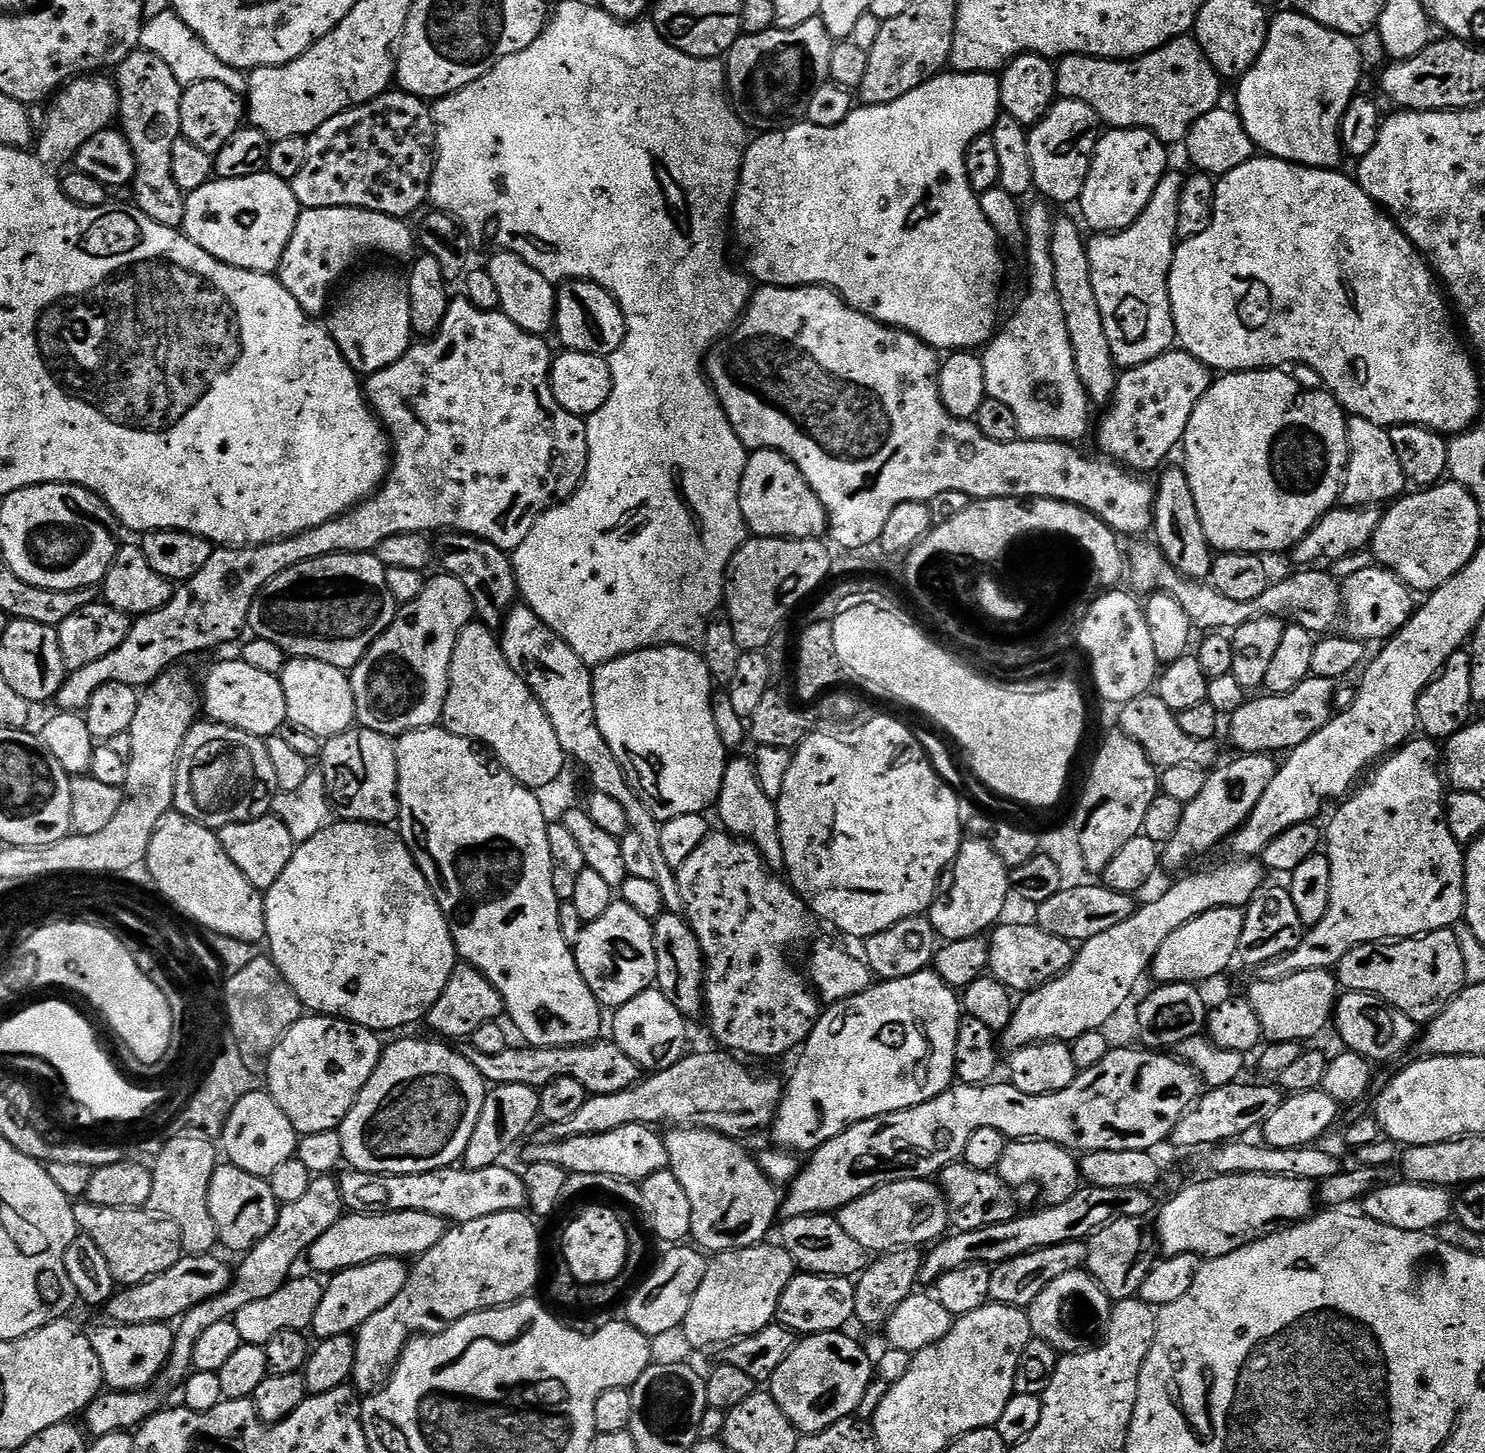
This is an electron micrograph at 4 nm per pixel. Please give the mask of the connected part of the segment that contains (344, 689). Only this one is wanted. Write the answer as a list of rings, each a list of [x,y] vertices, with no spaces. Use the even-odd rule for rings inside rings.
[[[292,658],[279,674],[282,690],[286,690],[288,723],[310,730],[310,734],[327,738],[347,732],[356,724],[354,690],[349,673],[326,662]]]

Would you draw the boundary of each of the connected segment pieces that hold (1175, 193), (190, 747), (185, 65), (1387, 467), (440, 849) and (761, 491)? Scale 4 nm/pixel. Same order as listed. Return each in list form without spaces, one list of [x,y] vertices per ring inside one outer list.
[[[1165,172],[1146,210],[1142,210],[1130,227],[1121,232],[1096,234],[1087,241],[1090,278],[1098,298],[1098,310],[1102,310],[1102,326],[1106,328],[1112,361],[1121,369],[1142,366],[1177,343],[1168,293],[1168,271],[1176,252],[1178,202],[1185,179],[1185,173]]]
[[[193,724],[176,763],[175,811],[188,820],[219,830],[234,822],[250,822],[269,815],[277,791],[274,766],[261,737],[225,724]]]
[[[169,10],[158,14],[158,18],[144,21],[140,30],[140,48],[150,54],[158,54],[158,58],[162,58],[166,66],[170,66],[174,78],[178,78],[182,86],[198,82],[222,82],[222,86],[230,86],[230,90],[241,94],[247,93],[247,75],[241,69],[219,60],[200,41],[198,34],[194,34],[194,30],[190,30],[190,26],[186,26],[186,22],[182,22],[182,18],[178,18],[178,14],[174,11]]]
[[[1348,416],[1347,421],[1348,466],[1344,470],[1344,483],[1340,485],[1339,503],[1346,508],[1370,508],[1387,505],[1405,495],[1404,471],[1388,429],[1361,416]]]
[[[443,726],[423,728],[406,733],[395,741],[396,761],[398,762],[398,798],[400,799],[400,815],[398,817],[398,835],[410,850],[414,862],[422,870],[442,914],[449,919],[448,929],[452,940],[456,943],[456,955],[461,961],[472,964],[493,984],[498,994],[504,999],[504,1011],[507,1019],[512,1019],[511,1027],[520,1031],[525,1045],[533,1048],[557,1048],[566,1046],[573,1048],[579,1044],[590,1044],[601,1035],[600,1012],[602,1005],[596,1000],[596,995],[586,986],[586,978],[576,965],[576,953],[573,945],[562,938],[562,926],[558,926],[558,910],[562,901],[554,894],[554,878],[552,869],[554,861],[550,854],[550,838],[548,837],[549,817],[544,817],[544,808],[533,789],[519,784],[518,781],[499,763],[484,765],[482,757],[476,753],[477,745],[473,741],[449,732]]]
[[[757,448],[749,455],[740,487],[742,518],[753,537],[769,536],[783,540],[814,540],[828,530],[828,515],[818,502],[818,494],[802,478],[802,470],[781,452],[772,448]]]

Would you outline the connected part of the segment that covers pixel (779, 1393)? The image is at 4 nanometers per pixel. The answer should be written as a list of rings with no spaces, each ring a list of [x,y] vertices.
[[[841,1330],[797,1339],[786,1362],[782,1362],[778,1370],[774,1370],[770,1381],[774,1402],[782,1406],[782,1414],[790,1418],[790,1422],[801,1434],[821,1432],[834,1426],[834,1422],[855,1414],[862,1402],[862,1394],[866,1394],[866,1386],[870,1386],[870,1382],[874,1379],[873,1357],[868,1357],[867,1350],[854,1337],[847,1336],[848,1334],[847,1331]]]

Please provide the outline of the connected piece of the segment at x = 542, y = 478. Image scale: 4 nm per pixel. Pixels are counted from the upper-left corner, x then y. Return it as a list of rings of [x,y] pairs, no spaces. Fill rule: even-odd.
[[[453,299],[449,303],[446,310],[446,318],[442,318],[442,326],[438,326],[438,330],[434,335],[413,343],[402,354],[402,358],[394,362],[393,365],[386,366],[385,369],[378,370],[377,373],[369,375],[366,383],[363,385],[368,404],[373,412],[376,413],[377,420],[383,424],[384,431],[387,432],[390,441],[390,467],[387,476],[384,478],[384,483],[371,496],[361,500],[350,511],[334,517],[330,522],[326,522],[322,526],[314,526],[310,530],[300,532],[296,536],[287,536],[284,540],[275,540],[269,544],[217,547],[210,554],[210,562],[206,562],[206,566],[202,566],[202,570],[198,570],[198,574],[194,574],[189,580],[183,581],[173,591],[170,602],[166,602],[164,608],[159,608],[150,614],[138,616],[133,619],[130,634],[126,634],[126,642],[122,642],[122,646],[118,646],[118,650],[112,651],[111,654],[106,654],[106,658],[98,658],[98,662],[90,662],[90,666],[82,666],[82,670],[74,670],[65,675],[64,684],[58,690],[54,701],[55,707],[59,711],[83,713],[90,702],[90,698],[94,698],[94,690],[98,690],[110,682],[121,680],[123,684],[129,684],[131,688],[140,690],[149,684],[153,684],[160,675],[167,672],[177,662],[180,662],[183,656],[190,655],[191,652],[204,652],[207,648],[216,648],[219,644],[230,643],[231,640],[238,639],[237,641],[239,641],[245,635],[250,606],[254,602],[256,595],[270,581],[278,578],[278,574],[282,574],[302,562],[313,560],[314,558],[322,558],[323,556],[333,556],[335,552],[375,553],[377,546],[382,542],[386,542],[386,538],[394,538],[394,534],[410,534],[411,532],[440,534],[445,530],[449,532],[464,532],[466,535],[477,536],[478,539],[492,543],[494,546],[500,548],[501,551],[511,554],[516,551],[518,546],[522,546],[523,540],[526,539],[526,534],[530,534],[534,522],[546,509],[553,508],[554,505],[562,503],[563,500],[569,500],[579,490],[580,483],[584,480],[584,475],[588,469],[586,420],[583,416],[575,416],[566,410],[562,410],[562,406],[558,406],[558,398],[554,398],[554,390],[550,386],[554,352],[548,349],[547,343],[549,341],[545,337],[535,336],[526,330],[522,330],[522,326],[514,326],[514,322],[510,322],[510,318],[506,318],[504,312],[499,310],[494,312],[478,310],[478,306],[474,306],[468,299],[459,299]]]

